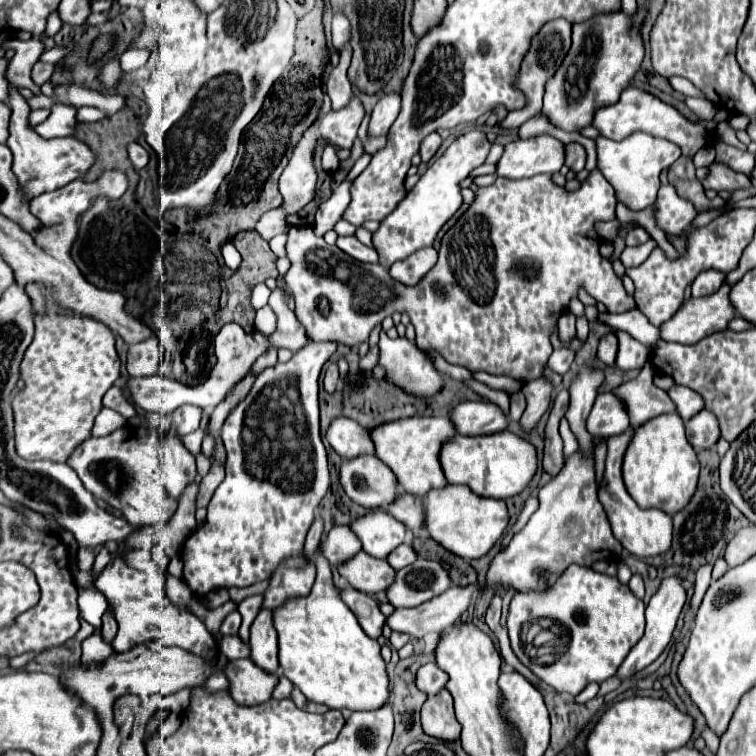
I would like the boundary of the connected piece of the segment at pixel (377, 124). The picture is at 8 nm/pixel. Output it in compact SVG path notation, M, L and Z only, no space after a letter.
M399 92L383 94L373 108L373 116L369 122L369 134L371 136L387 134L399 114L399 110L401 110L401 94Z

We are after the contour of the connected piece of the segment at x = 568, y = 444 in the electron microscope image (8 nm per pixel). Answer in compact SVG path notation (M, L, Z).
M565 417L561 419L559 432L563 440L564 457L567 458L578 450L579 445Z

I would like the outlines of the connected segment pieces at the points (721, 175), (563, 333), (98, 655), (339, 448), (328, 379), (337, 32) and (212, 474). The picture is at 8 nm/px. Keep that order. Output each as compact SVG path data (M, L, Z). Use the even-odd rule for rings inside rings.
M713 162L707 170L709 174L703 180L705 190L715 190L715 192L739 190L739 188L749 188L751 184L751 180L745 174L739 174L721 162Z
M565 312L565 320L561 320L559 324L559 338L561 340L571 340L575 336L575 314L573 312Z
M99 632L91 634L89 638L83 640L83 656L81 656L81 662L85 664L95 664L95 662L101 662L105 660L109 654L113 654L113 648L109 642L103 640L103 636Z
M339 416L331 420L327 434L325 434L329 446L341 456L341 458L357 458L361 454L371 454L373 456L373 442L369 438L369 432L353 422L351 418Z
M329 364L329 368L325 370L325 378L323 378L325 390L327 390L327 392L335 392L335 384L337 384L337 380L339 380L337 364Z
M335 12L333 14L333 46L339 50L339 46L343 46L345 42L349 42L349 20L341 14L341 12Z
M215 464L215 466L209 470L209 474L201 478L201 482L199 482L199 492L197 492L197 508L207 508L213 492L215 492L217 486L223 482L223 478L225 478L225 470L223 470L223 466L219 466L219 464Z

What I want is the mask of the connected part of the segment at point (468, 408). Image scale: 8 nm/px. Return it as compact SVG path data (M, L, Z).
M461 402L451 412L449 418L461 436L485 436L507 428L509 418L493 402Z

